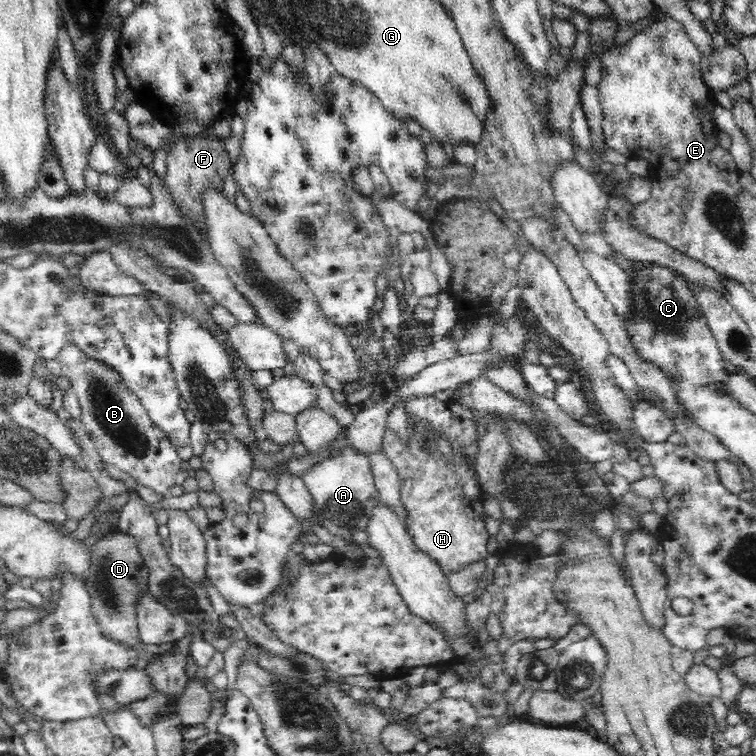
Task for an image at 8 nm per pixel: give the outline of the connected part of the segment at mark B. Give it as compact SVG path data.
M68 342L55 360L60 363L61 374L68 378L78 397L82 410L79 422L90 435L100 458L118 466L154 492L169 496L168 489L175 484L174 478L181 470L178 451L162 430L151 423L143 405L123 386L118 374L88 359L74 342Z

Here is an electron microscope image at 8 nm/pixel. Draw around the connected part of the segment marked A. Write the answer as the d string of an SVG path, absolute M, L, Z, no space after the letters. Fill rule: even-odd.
M344 448L336 456L324 459L302 474L302 481L314 499L314 523L344 539L352 539L356 530L365 530L371 508L377 501L370 459L365 454Z

